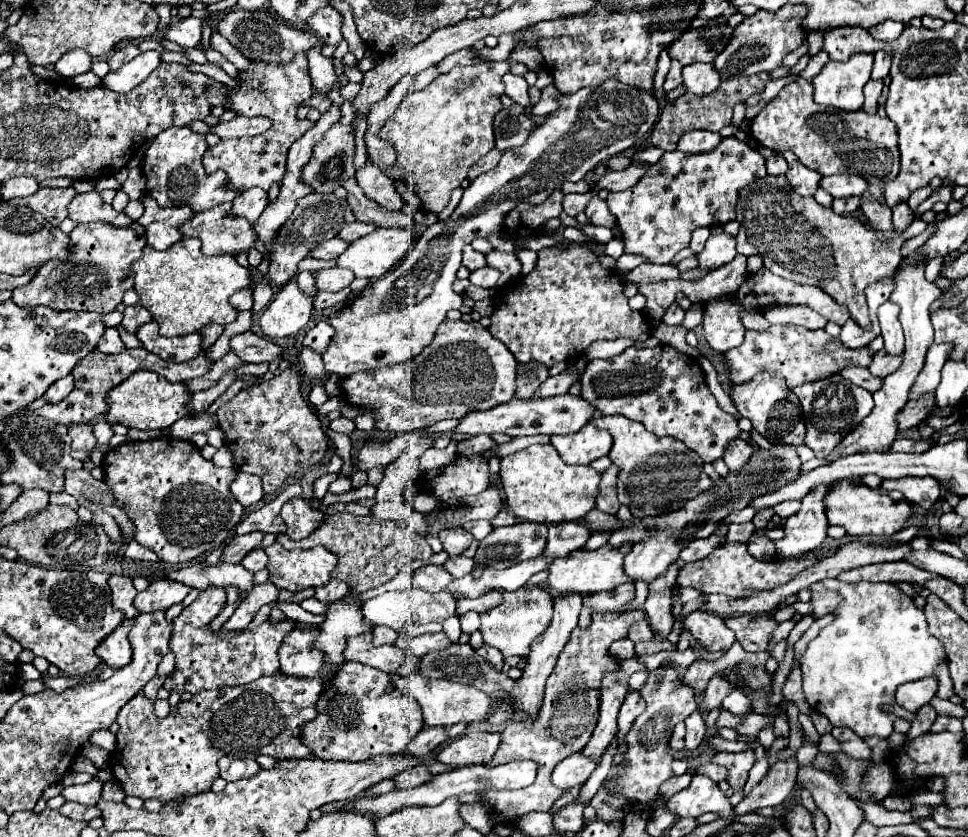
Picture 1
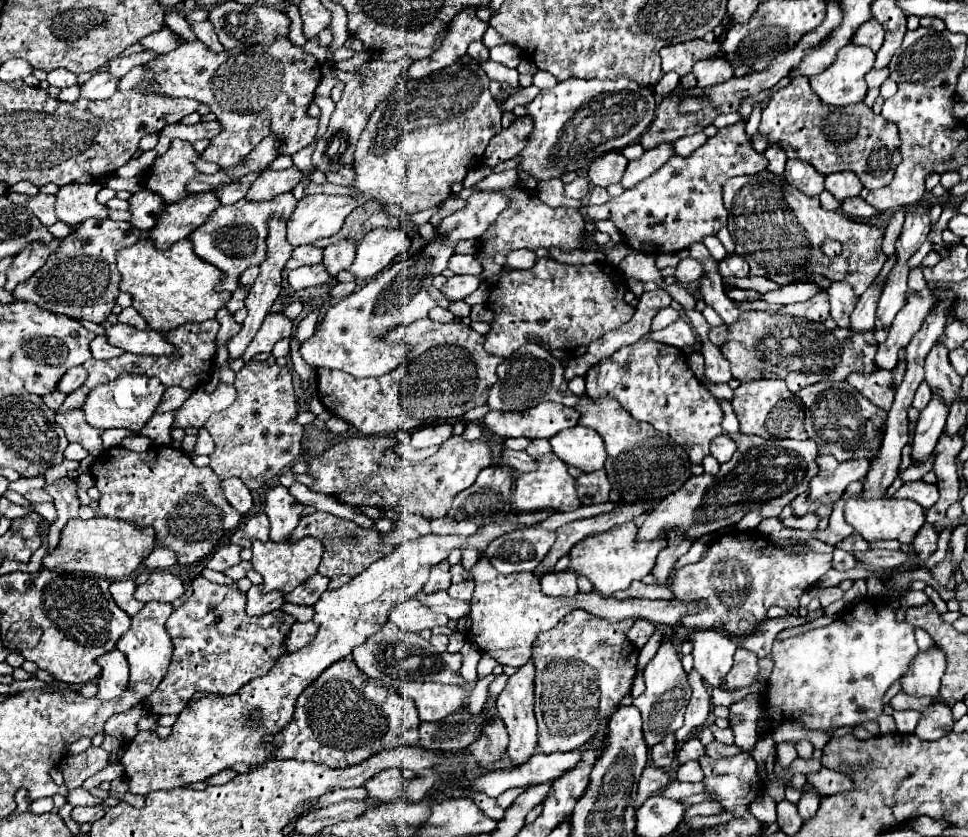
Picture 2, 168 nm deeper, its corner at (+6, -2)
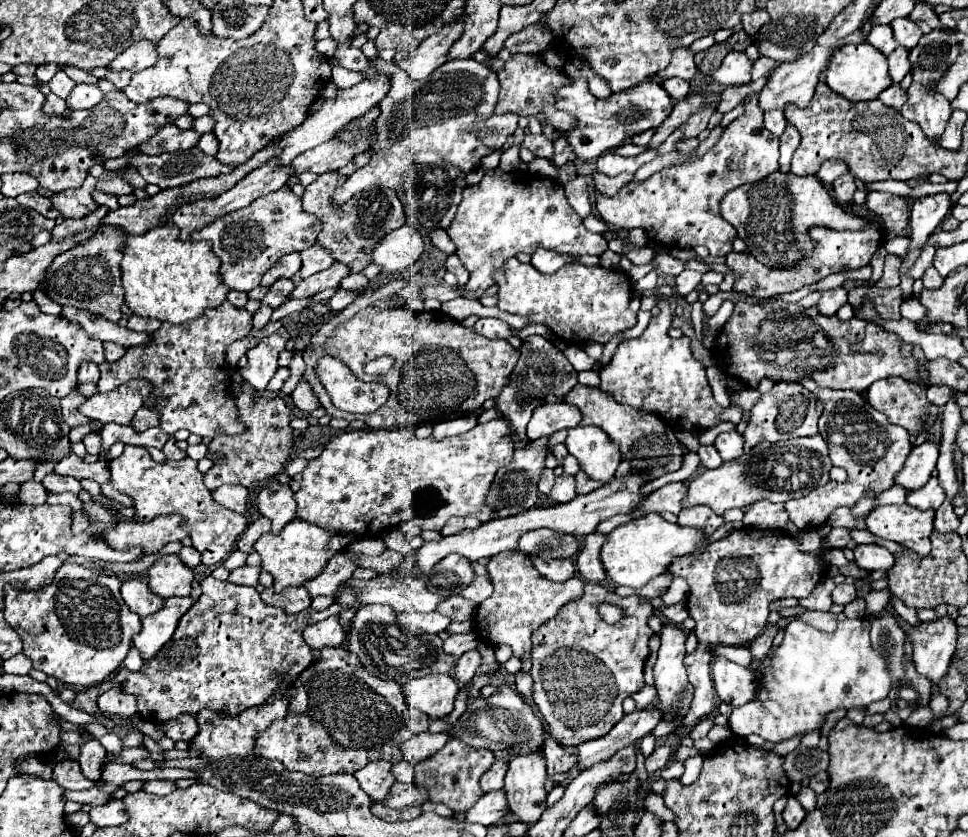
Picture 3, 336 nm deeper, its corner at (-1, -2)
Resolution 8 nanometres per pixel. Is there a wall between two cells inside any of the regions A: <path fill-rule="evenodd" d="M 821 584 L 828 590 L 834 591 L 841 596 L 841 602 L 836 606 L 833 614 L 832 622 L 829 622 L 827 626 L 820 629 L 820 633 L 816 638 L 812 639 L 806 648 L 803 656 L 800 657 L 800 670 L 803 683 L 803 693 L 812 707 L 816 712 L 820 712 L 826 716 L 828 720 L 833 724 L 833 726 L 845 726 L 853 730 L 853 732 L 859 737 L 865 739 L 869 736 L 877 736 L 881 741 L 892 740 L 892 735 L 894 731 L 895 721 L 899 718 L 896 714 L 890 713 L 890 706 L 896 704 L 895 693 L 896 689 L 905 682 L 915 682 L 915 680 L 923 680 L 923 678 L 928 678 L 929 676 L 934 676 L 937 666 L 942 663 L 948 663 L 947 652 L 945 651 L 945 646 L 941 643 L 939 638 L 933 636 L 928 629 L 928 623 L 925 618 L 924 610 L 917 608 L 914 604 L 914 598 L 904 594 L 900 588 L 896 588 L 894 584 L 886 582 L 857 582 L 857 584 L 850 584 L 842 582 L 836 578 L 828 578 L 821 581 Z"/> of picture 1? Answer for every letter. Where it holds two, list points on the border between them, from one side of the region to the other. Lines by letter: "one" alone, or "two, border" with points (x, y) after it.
A: one

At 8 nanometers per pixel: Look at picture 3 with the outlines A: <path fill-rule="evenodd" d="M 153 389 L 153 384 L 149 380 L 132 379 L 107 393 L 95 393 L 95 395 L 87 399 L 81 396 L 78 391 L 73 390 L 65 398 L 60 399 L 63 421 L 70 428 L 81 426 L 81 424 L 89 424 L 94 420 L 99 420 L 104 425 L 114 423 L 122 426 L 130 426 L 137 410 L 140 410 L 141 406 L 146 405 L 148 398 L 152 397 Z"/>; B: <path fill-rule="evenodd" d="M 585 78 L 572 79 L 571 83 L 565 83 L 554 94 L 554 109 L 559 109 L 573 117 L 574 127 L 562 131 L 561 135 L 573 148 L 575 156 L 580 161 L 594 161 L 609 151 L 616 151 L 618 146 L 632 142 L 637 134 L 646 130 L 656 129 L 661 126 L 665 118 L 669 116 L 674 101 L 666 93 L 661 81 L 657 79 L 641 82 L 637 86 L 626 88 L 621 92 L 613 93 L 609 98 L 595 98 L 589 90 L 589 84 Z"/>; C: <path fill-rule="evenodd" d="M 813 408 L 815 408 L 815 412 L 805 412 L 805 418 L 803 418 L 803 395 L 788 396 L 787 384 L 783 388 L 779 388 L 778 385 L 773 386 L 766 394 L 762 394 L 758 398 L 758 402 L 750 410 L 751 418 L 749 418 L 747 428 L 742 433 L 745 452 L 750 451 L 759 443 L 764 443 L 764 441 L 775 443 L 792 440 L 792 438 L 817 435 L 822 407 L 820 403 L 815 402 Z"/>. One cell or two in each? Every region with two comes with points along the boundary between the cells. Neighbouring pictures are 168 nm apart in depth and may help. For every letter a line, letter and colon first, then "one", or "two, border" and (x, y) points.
A: two, border (85, 399), (80, 404), (79, 409), (92, 420)
B: one
C: one

